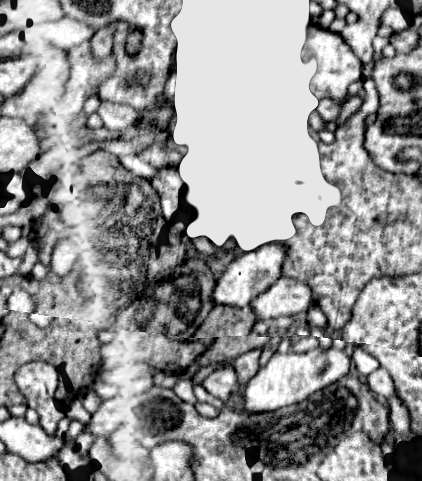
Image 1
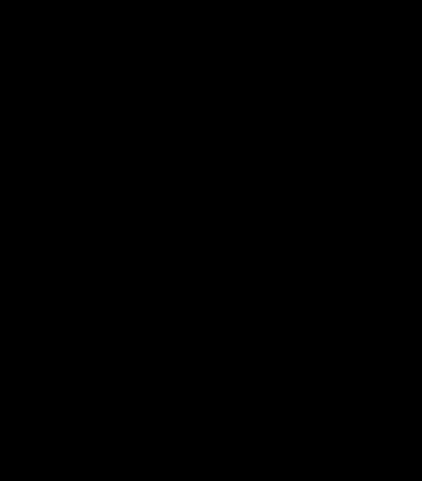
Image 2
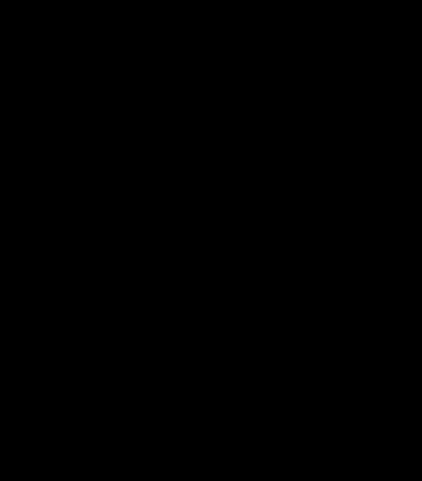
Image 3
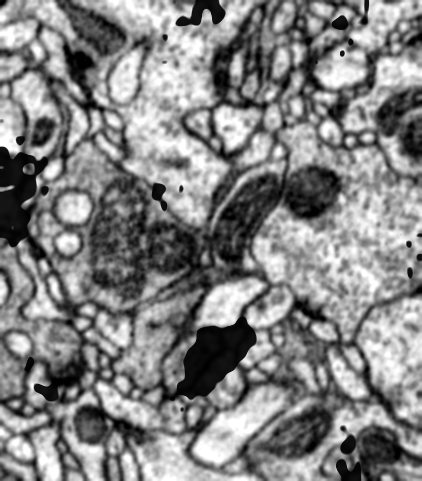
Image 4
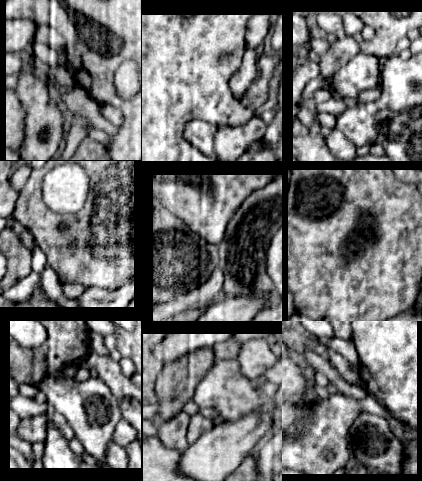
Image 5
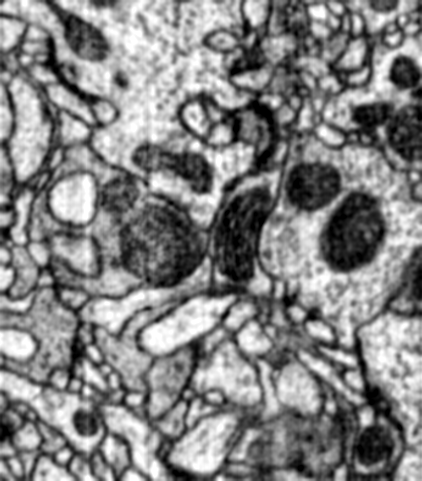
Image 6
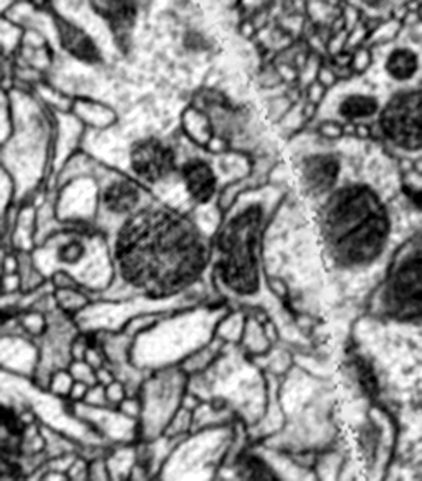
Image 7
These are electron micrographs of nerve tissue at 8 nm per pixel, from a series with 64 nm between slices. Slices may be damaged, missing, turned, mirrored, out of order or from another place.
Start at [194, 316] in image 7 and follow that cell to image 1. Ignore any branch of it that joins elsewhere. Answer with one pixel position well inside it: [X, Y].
[257, 270]

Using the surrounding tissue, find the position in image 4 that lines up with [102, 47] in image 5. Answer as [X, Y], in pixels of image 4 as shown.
[97, 48]

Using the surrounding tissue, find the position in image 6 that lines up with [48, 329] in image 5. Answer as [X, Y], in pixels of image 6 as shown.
[38, 343]

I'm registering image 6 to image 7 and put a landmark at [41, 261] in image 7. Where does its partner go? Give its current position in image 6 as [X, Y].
[38, 253]

